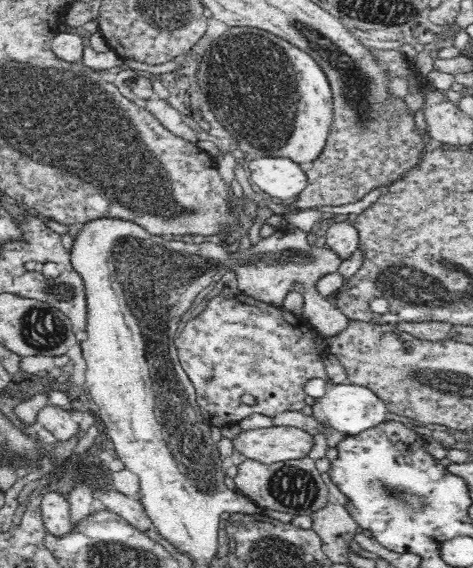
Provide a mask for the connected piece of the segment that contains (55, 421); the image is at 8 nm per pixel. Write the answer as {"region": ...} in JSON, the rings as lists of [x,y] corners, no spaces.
{"region":[[[50,403],[38,411],[36,421],[38,428],[44,427],[62,443],[76,435],[79,417],[70,408],[53,406]]]}

